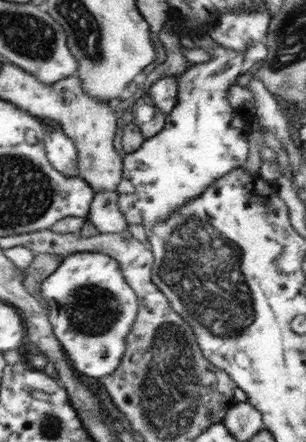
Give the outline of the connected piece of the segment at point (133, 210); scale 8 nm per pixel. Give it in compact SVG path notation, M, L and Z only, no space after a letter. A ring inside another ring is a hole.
M205 31L195 33L191 39L195 48L207 51L209 60L193 64L177 76L180 90L175 106L165 115L164 129L157 135L144 139L136 151L125 155L123 178L115 192L118 209L123 213L126 223L141 224L147 233L151 232L155 224L168 219L177 208L199 199L202 193L216 182L215 180L235 170L236 166L243 166L247 158L246 117L243 114L233 114L233 111L237 110L231 108L225 100L227 88L235 82L235 78L239 78L244 52L225 49L224 45L214 41Z

